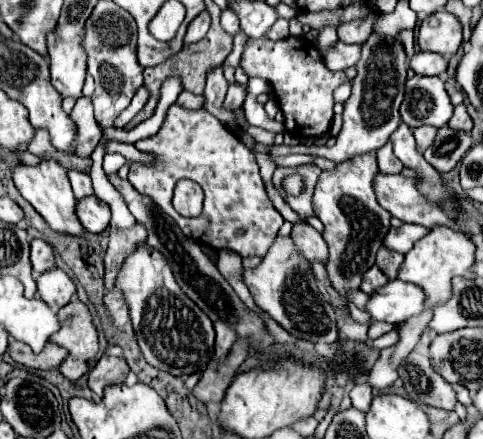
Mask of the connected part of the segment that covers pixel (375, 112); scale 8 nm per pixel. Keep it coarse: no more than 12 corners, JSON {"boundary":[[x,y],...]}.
{"boundary":[[372,34],[360,50],[332,147],[273,145],[336,164],[372,152],[400,126],[406,52]]}

